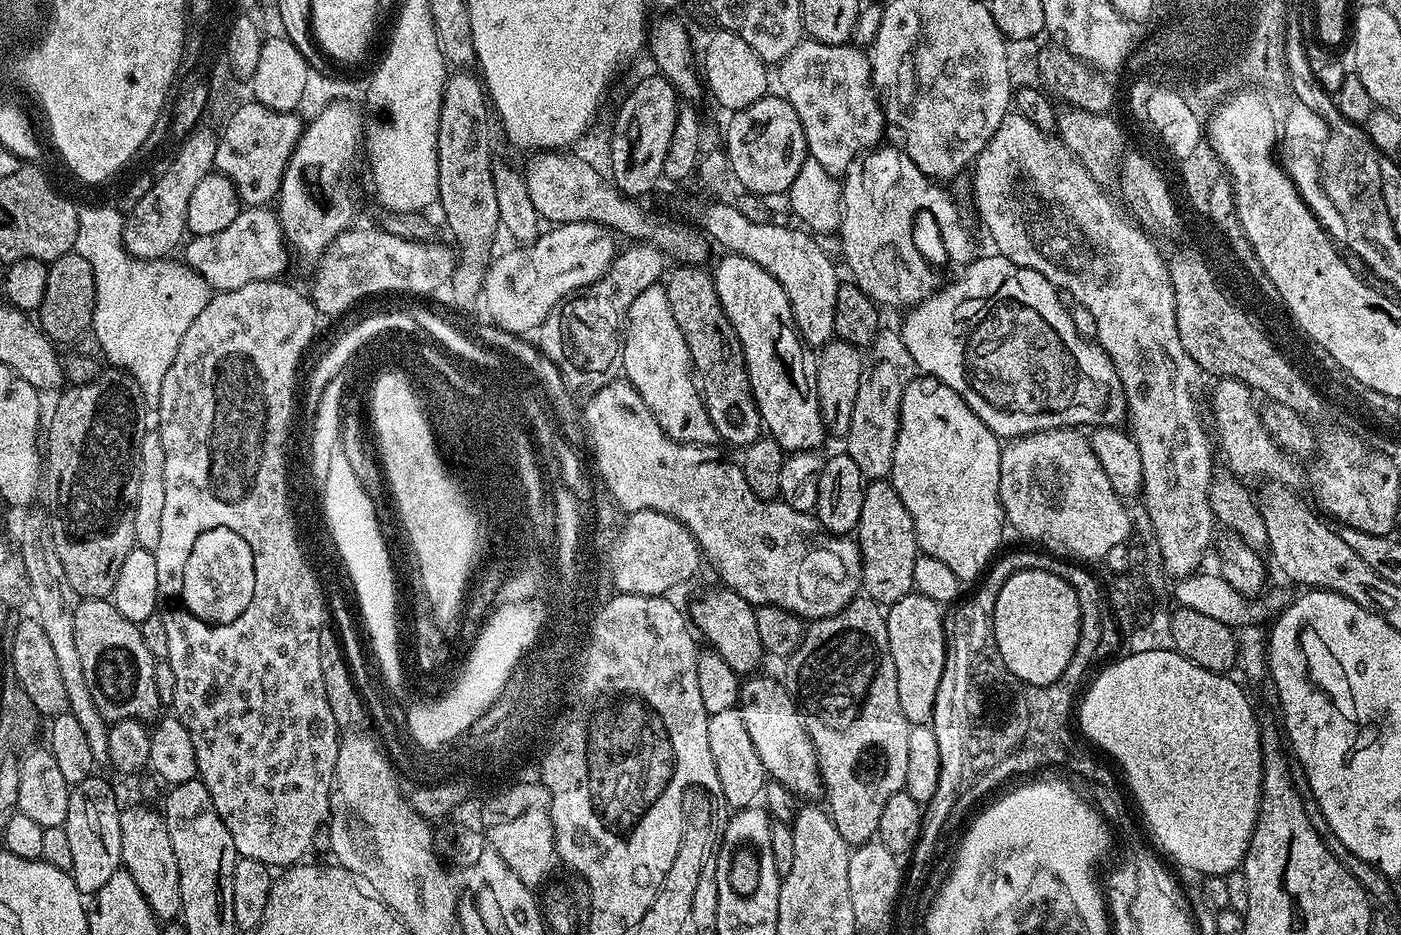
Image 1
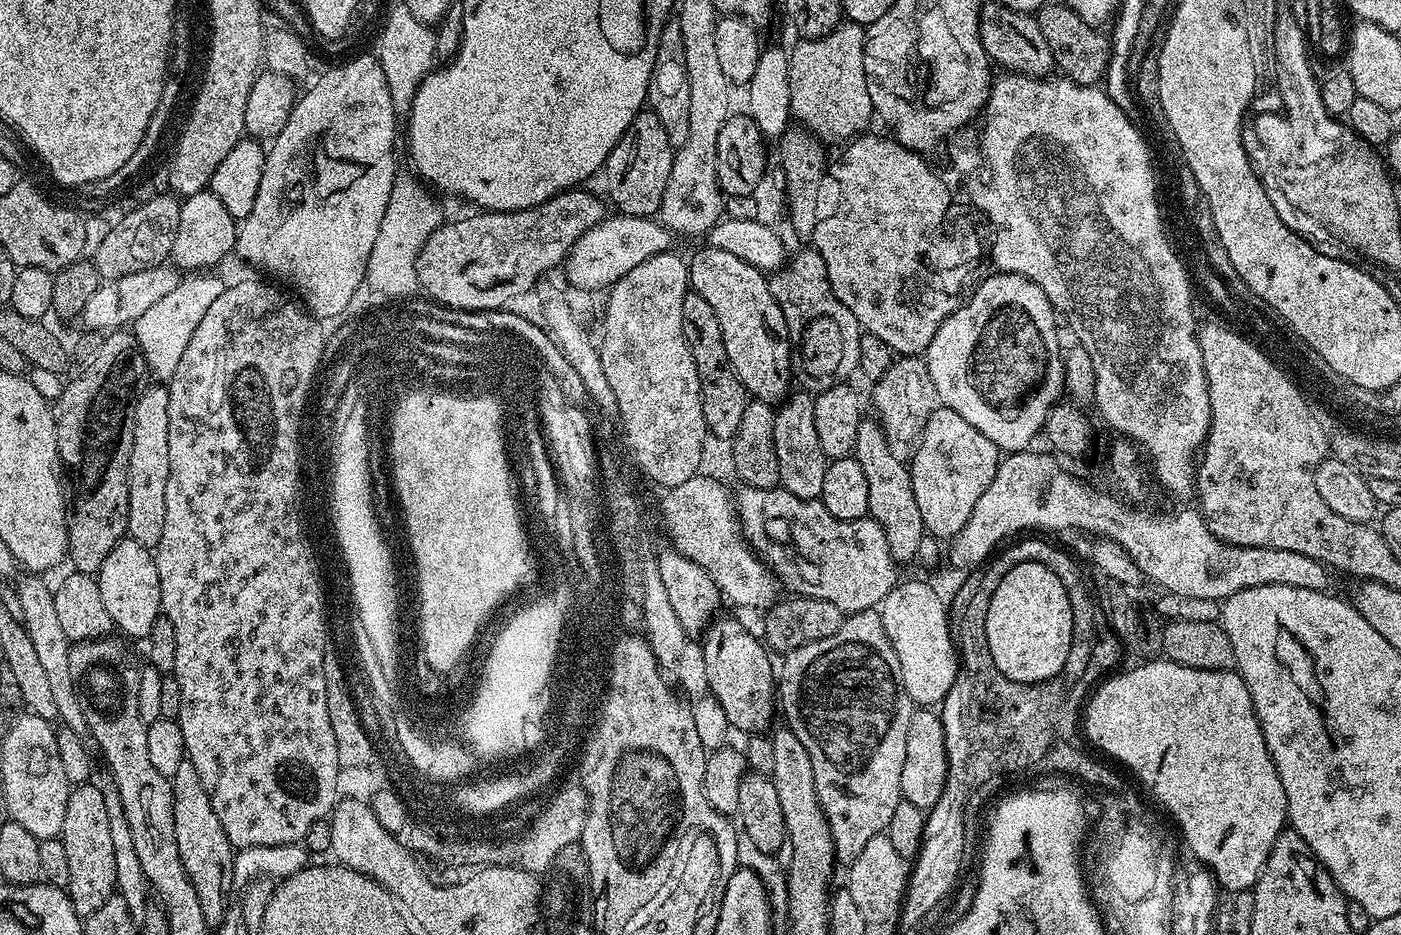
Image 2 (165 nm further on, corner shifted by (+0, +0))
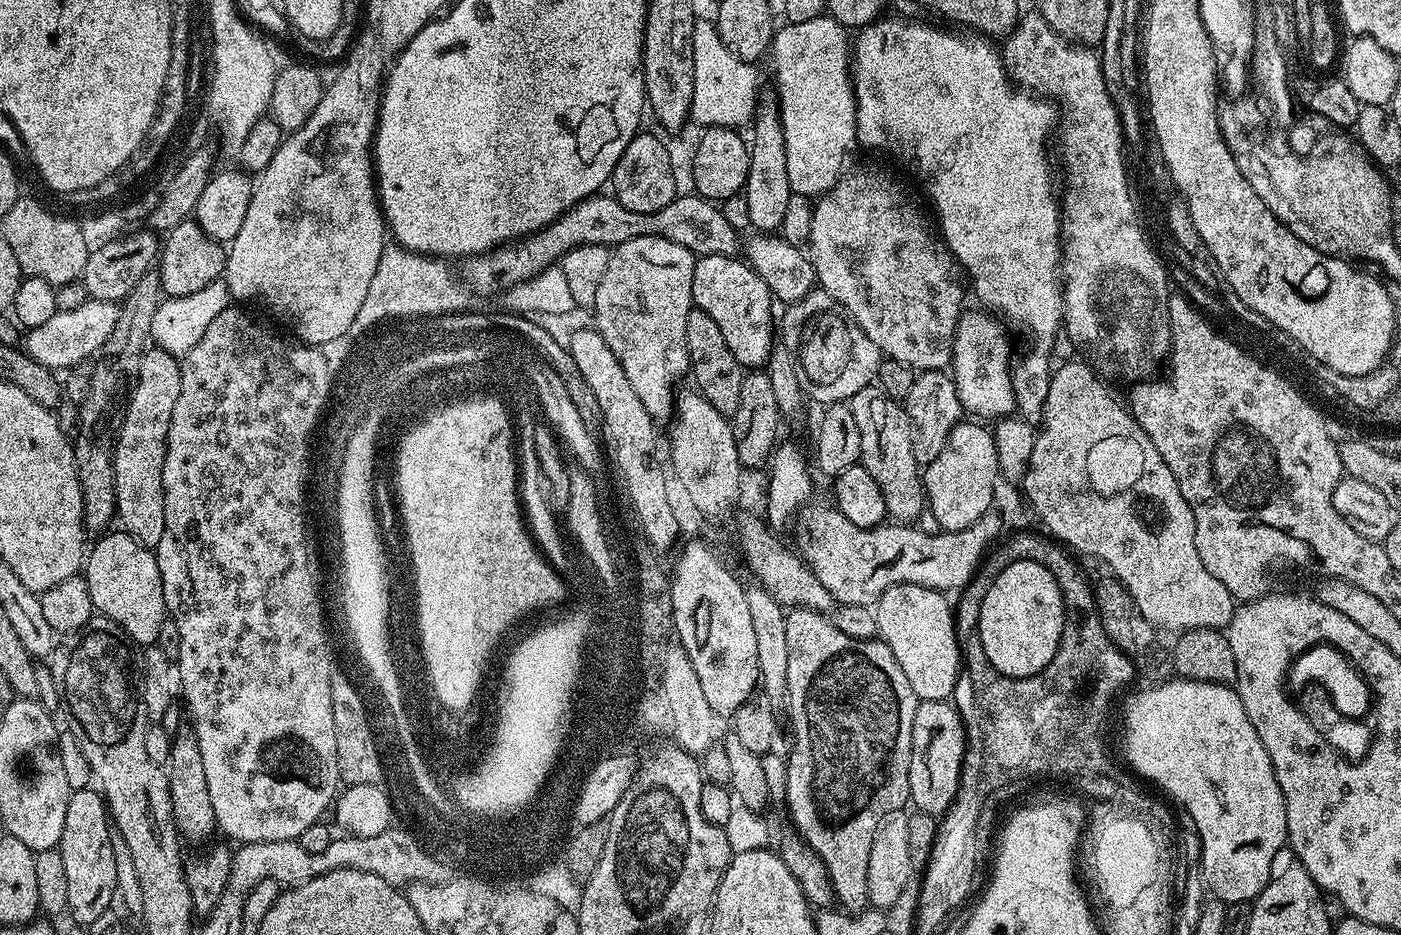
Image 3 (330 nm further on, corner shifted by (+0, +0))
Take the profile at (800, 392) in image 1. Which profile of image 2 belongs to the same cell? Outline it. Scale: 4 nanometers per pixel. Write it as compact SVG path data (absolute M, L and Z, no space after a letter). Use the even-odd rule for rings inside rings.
M701 248L687 265L688 282L691 291L714 306L714 314L718 314L722 326L722 342L726 342L726 358L730 358L749 397L783 401L789 395L788 387L794 384L792 345L788 343L784 315L772 293L769 277L727 250Z

